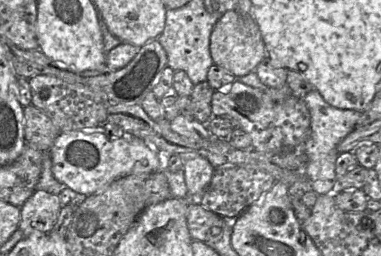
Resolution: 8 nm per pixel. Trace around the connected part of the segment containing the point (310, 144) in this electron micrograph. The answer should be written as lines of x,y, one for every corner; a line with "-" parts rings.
316,90
308,92
303,98
303,101
311,117
310,136
304,146
306,176
310,180
312,191
315,191
318,195
328,194
334,197
342,191
338,185
335,172
335,162
339,154
337,147
346,136
355,130
362,112
333,107

